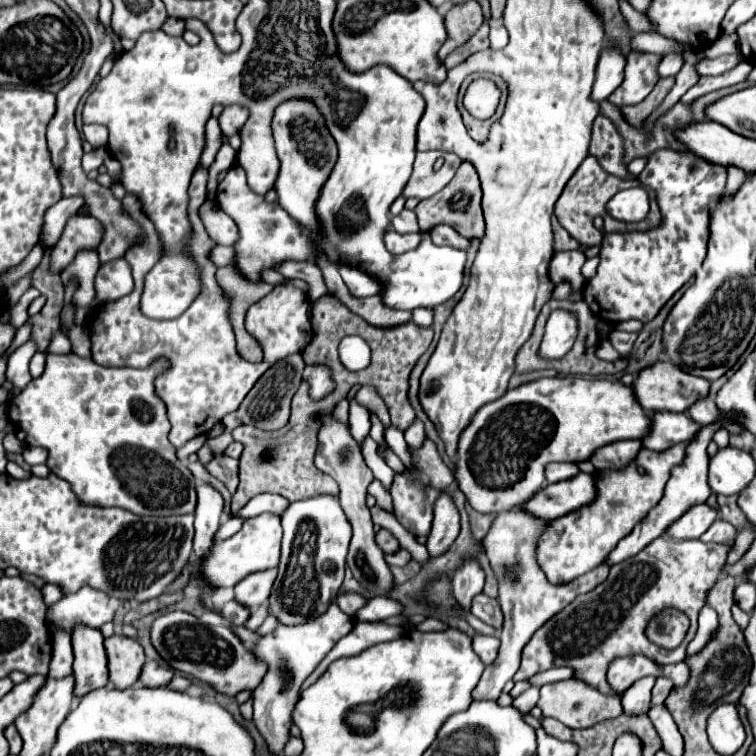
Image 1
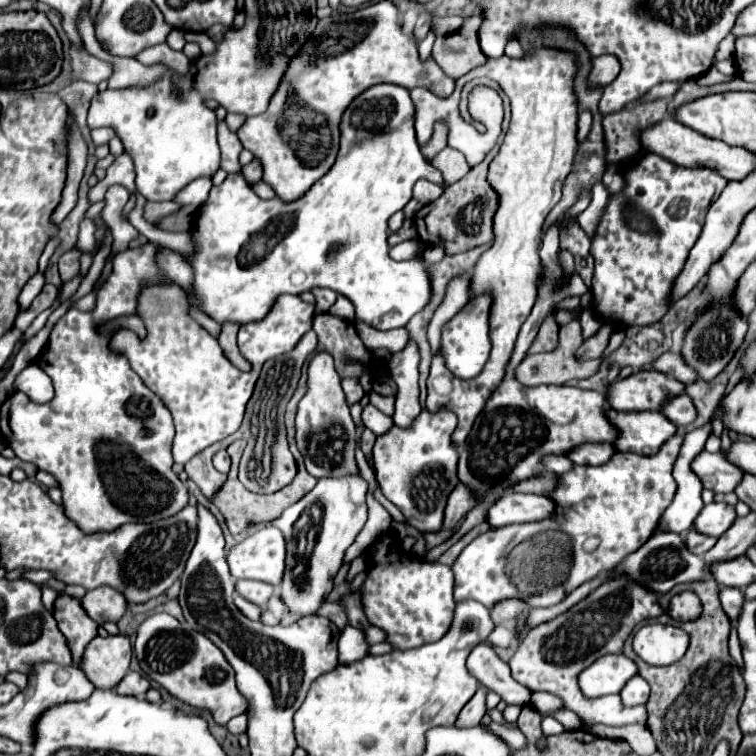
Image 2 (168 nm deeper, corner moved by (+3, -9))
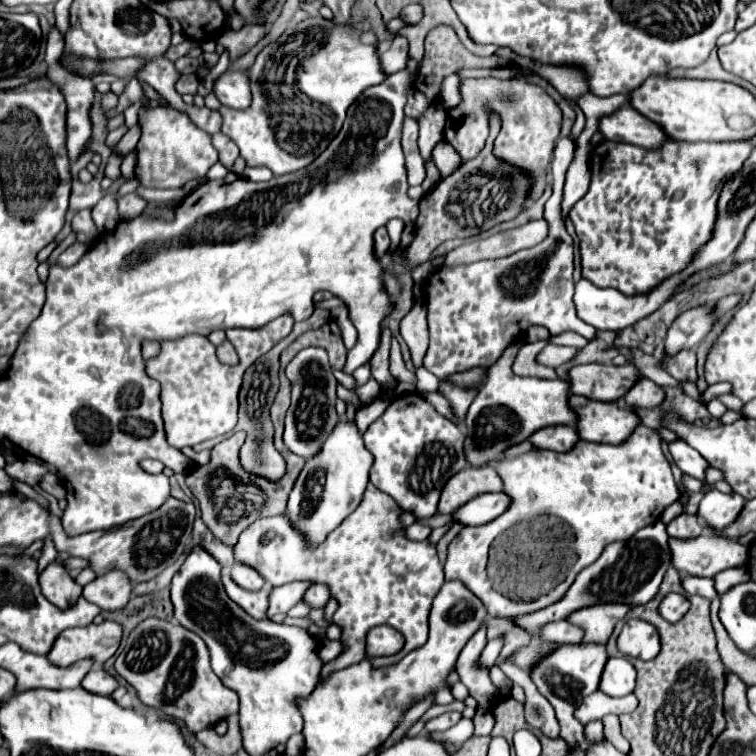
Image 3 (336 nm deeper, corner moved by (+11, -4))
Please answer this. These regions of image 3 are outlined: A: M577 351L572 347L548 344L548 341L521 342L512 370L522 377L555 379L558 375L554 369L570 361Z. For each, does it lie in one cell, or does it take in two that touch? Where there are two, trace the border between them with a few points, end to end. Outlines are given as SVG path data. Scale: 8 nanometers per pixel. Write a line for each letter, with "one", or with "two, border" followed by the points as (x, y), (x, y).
A: two, border (547, 342), (536, 354), (535, 359), (542, 365), (554, 368)

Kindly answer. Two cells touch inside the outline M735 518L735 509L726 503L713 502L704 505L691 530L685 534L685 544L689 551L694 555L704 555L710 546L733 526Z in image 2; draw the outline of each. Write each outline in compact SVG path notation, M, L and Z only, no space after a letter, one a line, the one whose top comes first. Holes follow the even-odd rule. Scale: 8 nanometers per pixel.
M713 502L703 506L701 512L698 513L692 529L711 537L721 537L729 527L732 527L735 518L735 509L722 502Z
M692 528L686 532L685 538L685 544L689 548L689 551L698 556L704 555L706 551L709 551L710 546L718 541L718 537L700 535L700 533L697 533Z

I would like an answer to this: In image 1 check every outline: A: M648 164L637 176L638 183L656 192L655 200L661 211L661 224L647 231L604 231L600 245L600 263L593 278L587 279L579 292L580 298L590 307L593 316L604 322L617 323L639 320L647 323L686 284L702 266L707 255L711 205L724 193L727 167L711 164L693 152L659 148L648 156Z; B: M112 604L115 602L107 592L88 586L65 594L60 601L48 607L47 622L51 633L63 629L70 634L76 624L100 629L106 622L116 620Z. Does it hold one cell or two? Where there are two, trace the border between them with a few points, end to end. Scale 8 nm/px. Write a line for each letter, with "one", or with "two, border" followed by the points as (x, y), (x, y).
A: one
B: one

